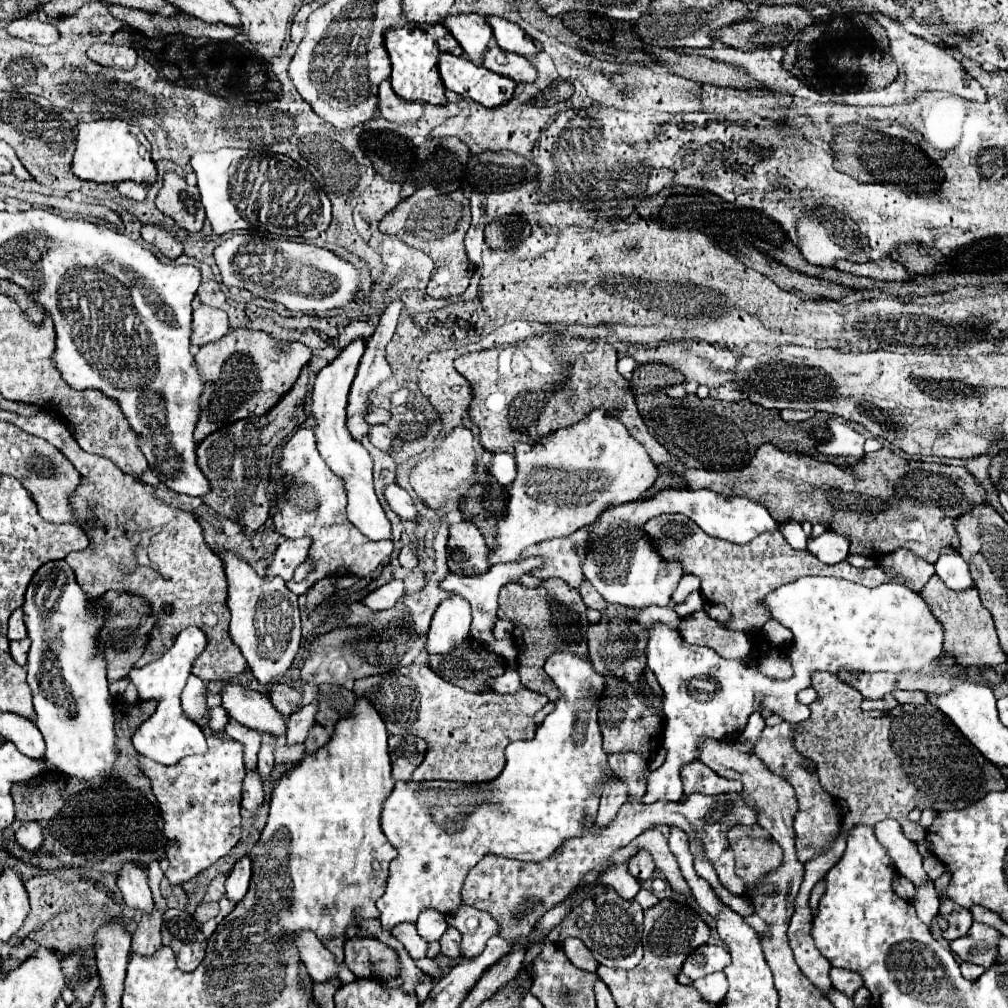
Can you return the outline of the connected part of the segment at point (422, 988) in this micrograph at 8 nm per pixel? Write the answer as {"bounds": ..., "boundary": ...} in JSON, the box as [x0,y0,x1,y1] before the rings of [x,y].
{"bounds":[416,975,434,1006],"boundary":[[[424,975],[424,979],[416,985],[416,995],[419,1006],[428,998],[428,993],[430,993],[430,989],[432,989],[432,983],[434,983],[434,981],[432,981],[432,977]]]}

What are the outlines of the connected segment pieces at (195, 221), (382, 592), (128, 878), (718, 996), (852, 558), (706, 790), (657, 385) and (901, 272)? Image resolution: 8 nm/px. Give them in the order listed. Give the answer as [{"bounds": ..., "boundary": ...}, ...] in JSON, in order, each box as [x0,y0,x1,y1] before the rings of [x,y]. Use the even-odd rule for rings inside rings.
[{"bounds":[156,173,206,233],"boundary":[[[166,173],[164,185],[156,197],[156,207],[174,219],[174,223],[188,233],[202,229],[206,213],[196,187],[190,187],[180,175]]]},{"bounds":[362,579,404,611],"boundary":[[[394,579],[382,587],[378,587],[376,591],[368,593],[362,603],[366,607],[370,607],[372,611],[380,611],[380,609],[390,609],[394,607],[394,603],[398,603],[398,599],[404,595],[404,583],[400,579]]]},{"bounds":[116,863,154,911],"boundary":[[[124,863],[124,867],[120,869],[120,873],[116,877],[116,885],[122,891],[128,907],[140,909],[140,911],[154,909],[154,901],[152,901],[150,887],[148,887],[146,867],[140,867],[134,863]]]},{"bounds":[692,971,728,1003],"boundary":[[[720,971],[720,973],[706,975],[706,977],[702,977],[702,979],[696,979],[696,981],[692,983],[692,987],[696,987],[706,1001],[710,1001],[710,1003],[720,1003],[720,1001],[726,997],[728,981],[726,981],[726,975]]]},{"bounds":[846,555,876,569],"boundary":[[[848,555],[846,559],[852,567],[858,567],[858,569],[868,569],[868,567],[874,567],[876,561],[870,559],[870,557],[864,557],[864,555]]]},{"bounds":[680,761,742,795],"boundary":[[[690,761],[682,765],[680,777],[684,783],[684,795],[704,793],[704,795],[720,795],[720,793],[740,793],[742,785],[738,781],[722,779],[710,767],[700,761]]]},{"bounds":[630,363,684,393],"boundary":[[[662,363],[638,365],[634,369],[634,377],[630,381],[634,393],[664,389],[666,385],[672,385],[672,383],[684,383],[684,375],[676,369],[672,369],[670,365],[662,365]]]},{"bounds":[834,257,910,281],"boundary":[[[882,257],[880,261],[866,261],[866,263],[838,259],[834,263],[834,267],[844,273],[852,273],[852,275],[860,275],[860,277],[874,277],[874,279],[882,279],[882,281],[908,281],[910,279],[906,269],[900,263],[892,261],[890,257]]]}]

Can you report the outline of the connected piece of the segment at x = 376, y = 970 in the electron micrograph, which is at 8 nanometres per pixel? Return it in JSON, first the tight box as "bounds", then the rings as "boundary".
{"bounds":[344,937,398,981],"boundary":[[[370,937],[346,939],[344,963],[356,977],[388,981],[398,975],[398,957],[390,947]]]}

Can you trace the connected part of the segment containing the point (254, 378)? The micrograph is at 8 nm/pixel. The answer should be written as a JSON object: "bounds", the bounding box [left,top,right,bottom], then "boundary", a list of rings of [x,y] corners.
{"bounds":[194,329,310,445],"boundary":[[[236,329],[218,339],[218,343],[200,347],[194,361],[204,381],[200,417],[194,429],[194,441],[198,445],[210,433],[234,421],[266,415],[292,389],[302,367],[310,361],[310,349],[304,343],[274,343],[264,331]]]}

